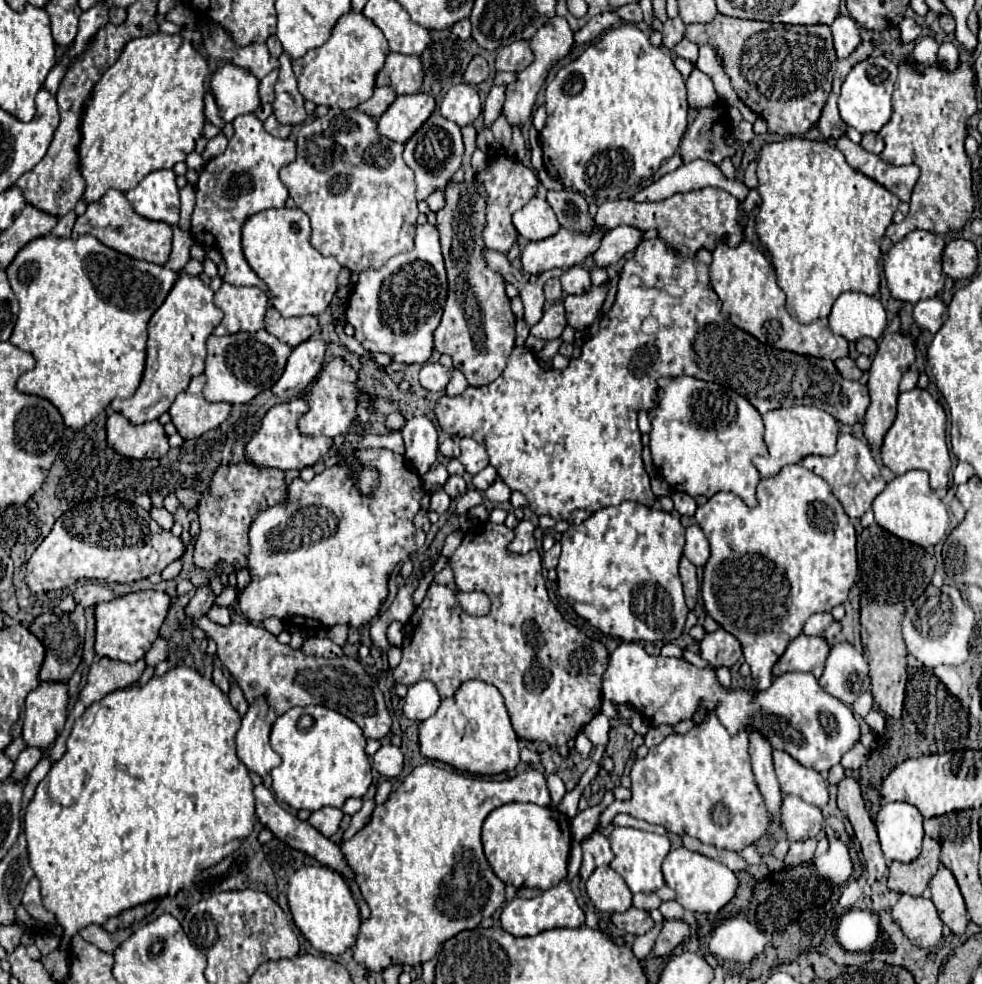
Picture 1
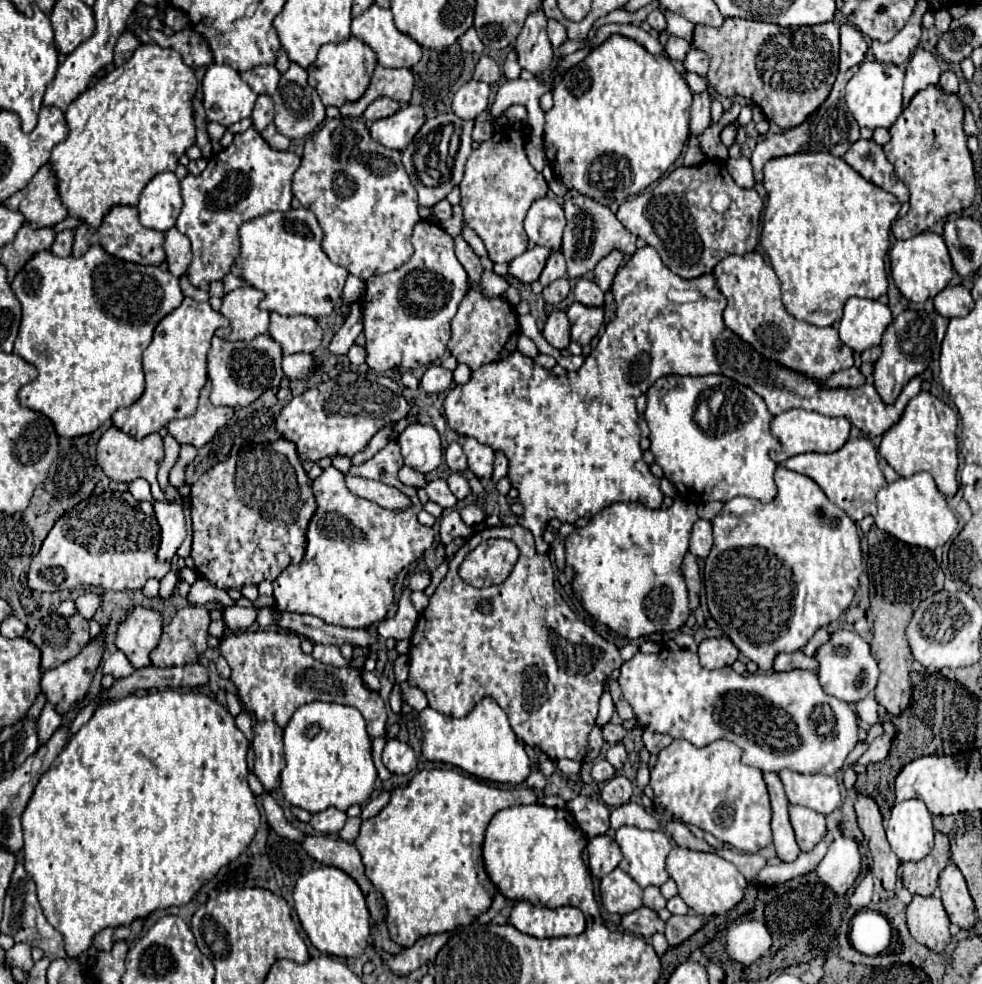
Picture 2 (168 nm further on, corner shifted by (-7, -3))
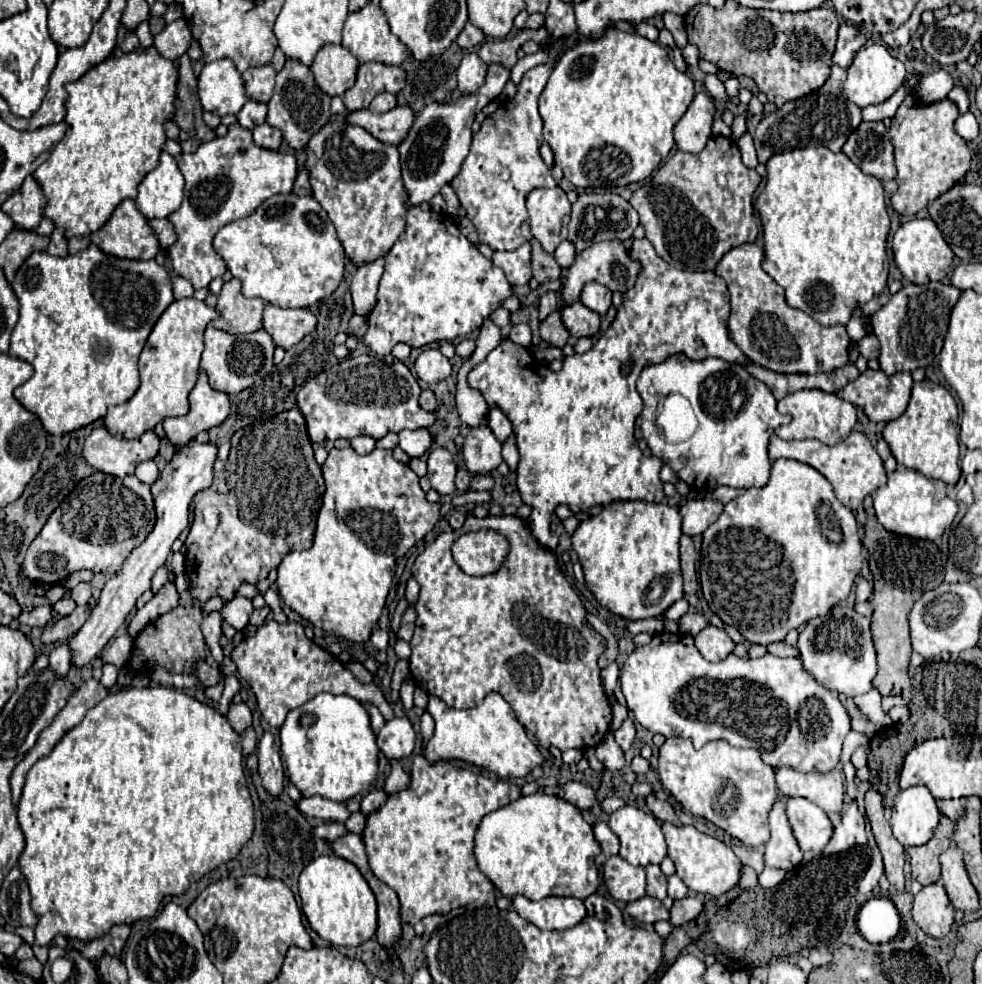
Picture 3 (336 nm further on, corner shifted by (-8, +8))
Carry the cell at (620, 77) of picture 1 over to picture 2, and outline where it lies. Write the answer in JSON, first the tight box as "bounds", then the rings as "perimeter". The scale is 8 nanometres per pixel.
{"bounds":[545,35,691,203],"perimeter":[[[611,35],[605,43],[601,43],[599,47],[595,47],[581,63],[577,63],[575,67],[567,69],[561,77],[561,81],[555,81],[553,87],[553,107],[545,113],[545,153],[547,153],[547,161],[555,173],[557,179],[561,179],[561,183],[569,189],[569,191],[577,191],[581,195],[587,195],[595,201],[603,201],[603,199],[615,199],[617,203],[623,203],[629,195],[637,195],[641,193],[645,187],[649,187],[651,183],[655,183],[673,163],[675,159],[681,155],[687,137],[689,137],[689,107],[691,107],[691,89],[685,83],[685,79],[675,71],[673,63],[669,61],[667,55],[651,55],[645,47],[641,47],[639,43],[635,43],[633,39],[627,39],[623,35]]]}

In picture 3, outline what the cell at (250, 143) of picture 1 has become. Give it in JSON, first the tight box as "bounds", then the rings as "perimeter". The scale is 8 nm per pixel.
{"bounds":[166,124,298,290],"perimeter":[[[232,124],[224,138],[214,138],[200,144],[194,154],[180,154],[176,162],[184,174],[186,190],[182,206],[168,216],[176,228],[178,242],[170,246],[166,254],[172,258],[174,270],[182,278],[190,280],[198,290],[206,288],[216,276],[226,272],[224,260],[212,246],[214,234],[218,234],[222,226],[250,216],[266,198],[290,194],[298,166],[294,154],[256,146],[252,140],[252,130],[246,130],[238,124]]]}

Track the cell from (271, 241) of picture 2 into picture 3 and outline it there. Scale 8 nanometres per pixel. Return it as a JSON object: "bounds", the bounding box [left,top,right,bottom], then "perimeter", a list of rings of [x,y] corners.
{"bounds":[214,194,344,308],"perimeter":[[[276,194],[268,198],[254,214],[226,224],[214,238],[214,250],[242,282],[246,298],[262,298],[280,308],[308,308],[328,298],[344,276],[344,248],[312,196]]]}

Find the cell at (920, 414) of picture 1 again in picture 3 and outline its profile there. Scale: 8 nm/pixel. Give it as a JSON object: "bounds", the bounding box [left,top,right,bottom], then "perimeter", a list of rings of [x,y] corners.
{"bounds":[882,380,960,486],"perimeter":[[[932,380],[914,382],[906,412],[900,418],[888,422],[882,430],[882,436],[888,442],[898,464],[918,470],[926,478],[942,480],[950,486],[954,486],[960,478],[959,434],[958,406],[946,388],[934,384]]]}

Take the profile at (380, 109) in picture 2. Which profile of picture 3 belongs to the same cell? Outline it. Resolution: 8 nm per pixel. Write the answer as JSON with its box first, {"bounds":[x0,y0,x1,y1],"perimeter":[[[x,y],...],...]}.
{"bounds":[370,92,398,114],"perimeter":[[[382,92],[382,94],[378,94],[378,96],[372,100],[370,110],[376,112],[376,114],[378,114],[378,112],[388,112],[388,110],[392,110],[396,104],[398,104],[398,102],[396,102],[396,96],[394,96],[394,94]]]}

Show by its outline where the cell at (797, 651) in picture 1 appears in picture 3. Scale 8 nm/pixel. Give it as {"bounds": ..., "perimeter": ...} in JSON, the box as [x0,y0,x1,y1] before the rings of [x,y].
{"bounds":[766,642,798,658],"perimeter":[[[774,642],[774,644],[768,644],[766,648],[768,648],[770,654],[780,656],[780,658],[786,658],[786,656],[798,656],[798,648],[796,648],[796,646],[788,646],[786,642]]]}

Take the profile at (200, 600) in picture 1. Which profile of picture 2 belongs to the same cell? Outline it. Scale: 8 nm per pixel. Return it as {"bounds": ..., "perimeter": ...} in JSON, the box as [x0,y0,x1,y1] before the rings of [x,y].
{"bounds":[151,605,209,667],"perimeter":[[[187,605],[175,613],[169,625],[163,627],[159,645],[151,651],[155,667],[173,667],[195,663],[207,651],[209,611],[199,605]]]}

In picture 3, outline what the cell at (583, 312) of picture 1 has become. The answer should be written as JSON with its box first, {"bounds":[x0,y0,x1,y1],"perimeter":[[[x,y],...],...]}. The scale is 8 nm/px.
{"bounds":[562,302,600,338],"perimeter":[[[572,302],[562,308],[562,322],[568,332],[576,338],[594,336],[600,330],[600,314],[582,306],[582,302]]]}

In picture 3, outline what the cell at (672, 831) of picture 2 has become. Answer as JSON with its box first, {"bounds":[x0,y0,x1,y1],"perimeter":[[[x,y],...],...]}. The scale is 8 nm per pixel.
{"bounds":[646,794,682,826],"perimeter":[[[650,794],[650,796],[646,798],[646,804],[648,804],[648,808],[652,810],[652,814],[654,814],[658,820],[670,822],[670,824],[674,824],[674,826],[682,826],[678,814],[674,812],[674,808],[672,808],[668,802],[658,800],[654,794]]]}

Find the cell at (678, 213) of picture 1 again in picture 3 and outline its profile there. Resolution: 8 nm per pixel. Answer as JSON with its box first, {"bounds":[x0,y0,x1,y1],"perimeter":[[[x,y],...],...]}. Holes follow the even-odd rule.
{"bounds":[630,136,760,272],"perimeter":[[[712,136],[706,144],[706,148],[700,154],[686,154],[686,152],[674,152],[672,158],[668,158],[650,178],[648,188],[638,188],[630,204],[640,214],[640,224],[646,230],[646,238],[656,248],[656,254],[666,260],[670,266],[680,270],[692,270],[692,272],[704,272],[714,270],[720,258],[734,246],[754,242],[758,236],[758,224],[754,220],[754,206],[752,198],[760,184],[760,176],[756,170],[750,170],[740,160],[740,150],[730,138]],[[716,176],[726,176],[726,186],[720,188],[716,182]]]}

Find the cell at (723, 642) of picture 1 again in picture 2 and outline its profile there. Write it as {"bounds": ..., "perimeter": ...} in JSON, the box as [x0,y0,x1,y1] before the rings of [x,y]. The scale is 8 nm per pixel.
{"bounds":[697,639,739,669],"perimeter":[[[705,639],[699,643],[697,653],[705,669],[721,669],[733,665],[739,657],[739,651],[731,639]]]}

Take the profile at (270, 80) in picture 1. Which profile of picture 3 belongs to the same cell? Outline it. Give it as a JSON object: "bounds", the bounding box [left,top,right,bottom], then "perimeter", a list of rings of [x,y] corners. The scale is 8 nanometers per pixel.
{"bounds":[238,102,268,130],"perimeter":[[[246,102],[238,112],[238,124],[252,130],[254,126],[266,120],[266,112],[268,112],[268,106],[264,102]]]}

